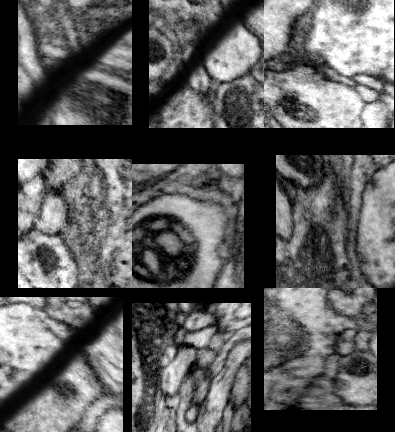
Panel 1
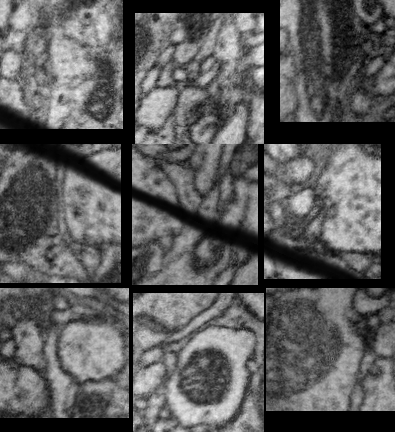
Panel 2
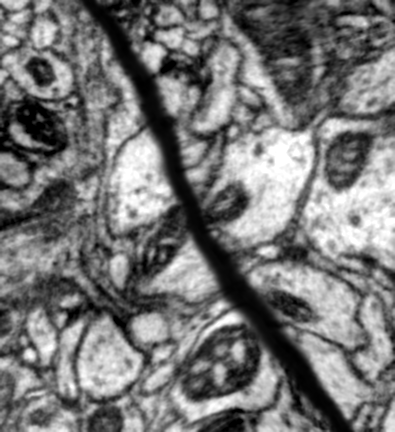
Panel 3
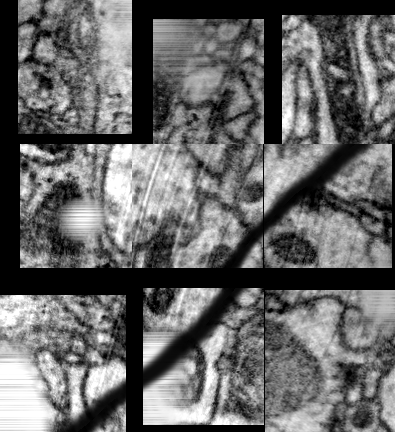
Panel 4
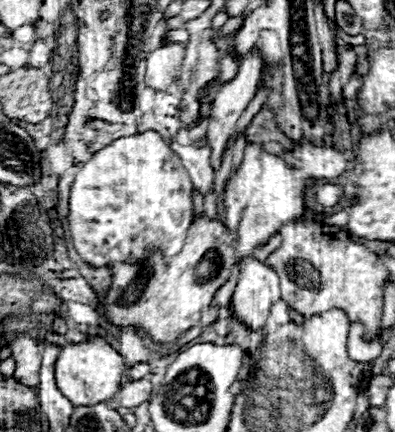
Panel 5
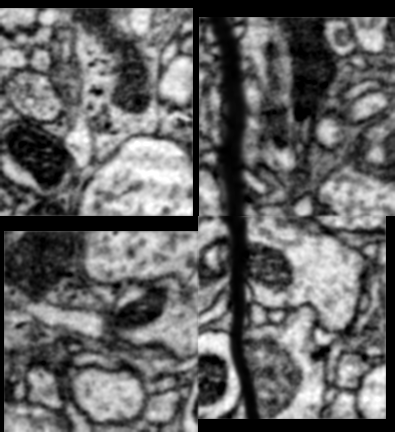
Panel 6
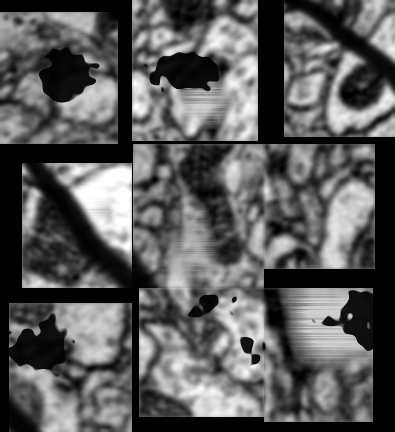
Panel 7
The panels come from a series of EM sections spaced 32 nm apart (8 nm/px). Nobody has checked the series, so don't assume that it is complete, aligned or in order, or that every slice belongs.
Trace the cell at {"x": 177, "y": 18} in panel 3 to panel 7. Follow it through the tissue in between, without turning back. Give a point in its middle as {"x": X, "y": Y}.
{"x": 161, "y": 35}

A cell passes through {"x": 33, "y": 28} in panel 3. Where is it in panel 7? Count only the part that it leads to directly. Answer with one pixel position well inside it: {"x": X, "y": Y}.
{"x": 152, "y": 215}

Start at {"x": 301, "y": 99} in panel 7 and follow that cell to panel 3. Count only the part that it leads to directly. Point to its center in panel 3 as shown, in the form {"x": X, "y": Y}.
{"x": 163, "y": 372}

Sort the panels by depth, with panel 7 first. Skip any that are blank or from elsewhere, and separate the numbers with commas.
7, 6, 2, 5, 4, 1, 3

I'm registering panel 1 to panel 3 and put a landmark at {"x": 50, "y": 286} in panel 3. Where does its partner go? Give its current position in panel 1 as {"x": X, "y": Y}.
{"x": 198, "y": 22}

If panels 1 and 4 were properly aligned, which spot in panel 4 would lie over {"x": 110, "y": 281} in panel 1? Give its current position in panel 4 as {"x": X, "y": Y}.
{"x": 106, "y": 100}

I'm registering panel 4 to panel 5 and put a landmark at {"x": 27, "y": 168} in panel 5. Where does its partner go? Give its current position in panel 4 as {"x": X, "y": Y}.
{"x": 63, "y": 148}

